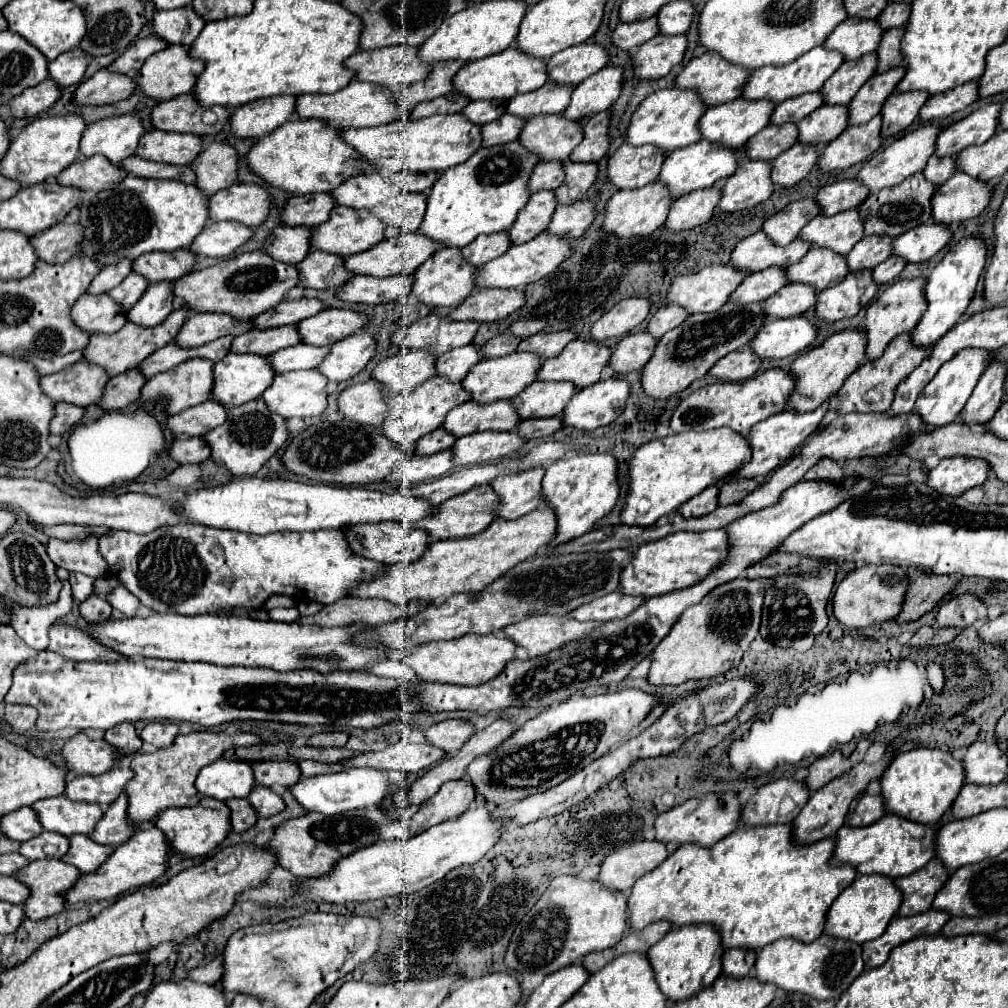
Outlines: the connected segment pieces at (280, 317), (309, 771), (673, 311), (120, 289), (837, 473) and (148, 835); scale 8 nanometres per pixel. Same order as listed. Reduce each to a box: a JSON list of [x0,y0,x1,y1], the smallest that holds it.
[[255,297,325,329],[299,761,343,777],[649,305,689,337],[109,273,149,313],[805,459,843,483],[61,827,169,907]]

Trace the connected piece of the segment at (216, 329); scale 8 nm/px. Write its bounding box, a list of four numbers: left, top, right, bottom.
[175,313,253,347]

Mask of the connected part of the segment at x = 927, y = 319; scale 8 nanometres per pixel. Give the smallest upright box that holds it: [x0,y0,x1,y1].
[911,237,985,347]

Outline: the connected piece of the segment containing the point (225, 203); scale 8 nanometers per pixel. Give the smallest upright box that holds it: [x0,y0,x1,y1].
[211,183,273,227]

